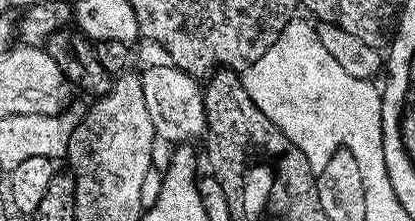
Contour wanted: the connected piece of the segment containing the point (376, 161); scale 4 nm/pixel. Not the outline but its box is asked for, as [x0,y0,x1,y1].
[244,19,392,199]

